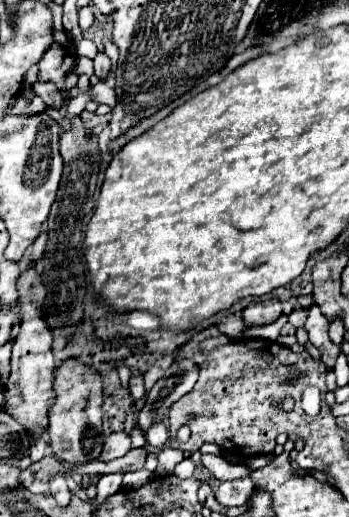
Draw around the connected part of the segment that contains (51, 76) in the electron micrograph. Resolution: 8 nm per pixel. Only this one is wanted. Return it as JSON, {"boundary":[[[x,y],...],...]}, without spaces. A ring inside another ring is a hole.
{"boundary":[[[53,43],[41,58],[40,63],[37,64],[39,82],[53,82],[61,94],[67,90],[65,77],[73,70],[73,66],[61,66],[64,56],[64,49]]]}

